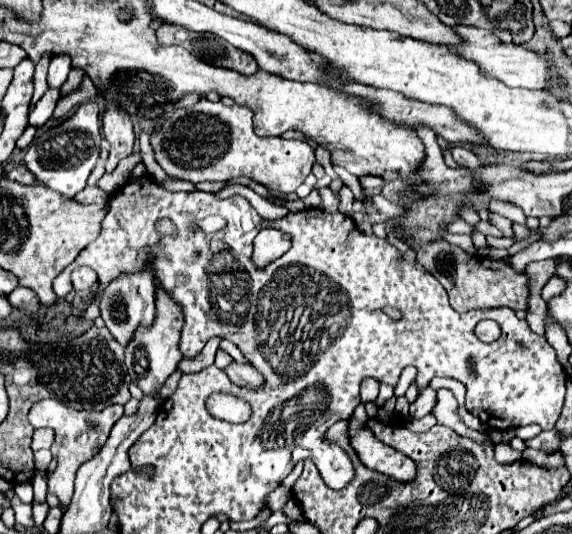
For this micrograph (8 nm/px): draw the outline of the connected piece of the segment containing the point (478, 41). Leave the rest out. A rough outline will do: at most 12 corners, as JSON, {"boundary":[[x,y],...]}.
{"boundary":[[460,26],[450,48],[508,86],[544,90],[550,64],[488,30]]}

